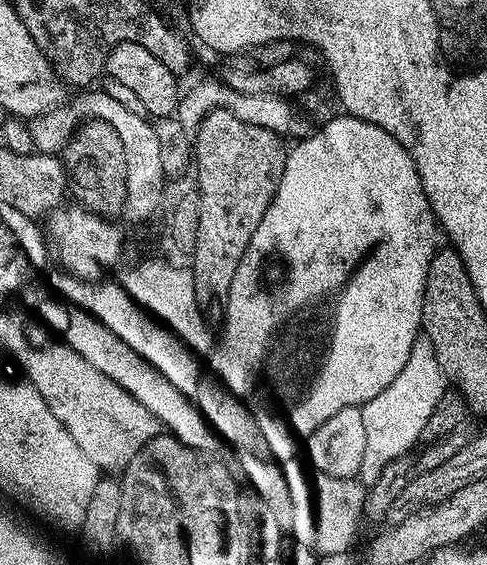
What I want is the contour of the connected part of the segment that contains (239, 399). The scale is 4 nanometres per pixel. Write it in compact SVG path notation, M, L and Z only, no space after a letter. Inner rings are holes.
M339 114L331 122L327 122L318 132L312 136L307 136L296 141L297 145L288 149L285 158L285 169L283 178L279 182L279 190L267 206L267 214L263 214L263 222L259 222L259 230L251 234L251 242L239 262L239 270L235 270L235 279L231 282L231 294L225 307L225 319L223 327L220 329L221 341L216 341L215 350L210 351L207 357L207 364L213 369L208 369L207 375L197 385L197 409L201 412L209 427L222 441L234 444L237 450L256 453L259 448L266 448L268 455L277 462L289 462L294 459L293 448L302 447L303 442L308 441L309 435L327 418L331 418L339 410L344 408L355 408L367 402L379 391L385 388L386 384L395 382L399 375L399 370L407 366L407 358L411 358L411 346L415 346L415 338L422 331L421 311L423 310L423 294L425 293L425 283L427 282L427 270L434 252L439 247L439 225L437 217L433 215L431 206L427 202L427 194L423 190L423 182L415 170L415 162L407 150L391 134L379 130L379 126L363 122L357 116ZM313 244L338 244L345 248L350 244L349 252L341 256L342 272L333 272L329 276L326 284L313 284ZM272 260L282 260L285 263L285 273L282 274L282 284L274 292L269 292L265 285L265 267ZM221 368L230 368L235 375L225 376Z

